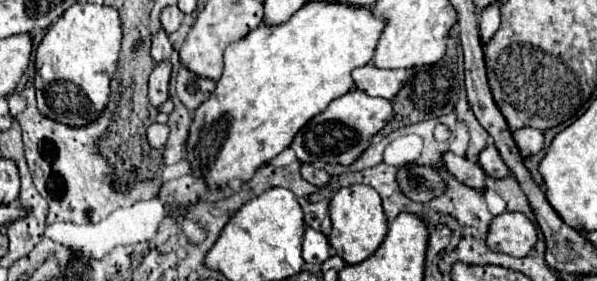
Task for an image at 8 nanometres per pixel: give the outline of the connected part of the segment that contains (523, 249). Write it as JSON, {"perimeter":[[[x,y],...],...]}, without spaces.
{"perimeter":[[[503,213],[489,225],[489,247],[513,257],[527,257],[537,245],[537,229],[523,213]]]}

